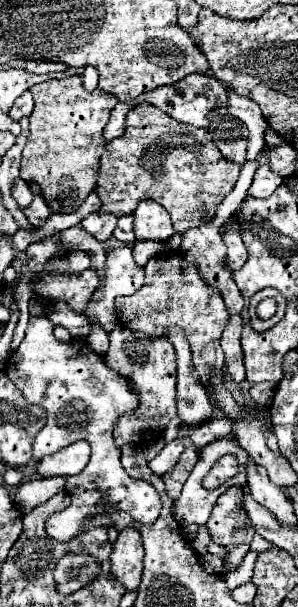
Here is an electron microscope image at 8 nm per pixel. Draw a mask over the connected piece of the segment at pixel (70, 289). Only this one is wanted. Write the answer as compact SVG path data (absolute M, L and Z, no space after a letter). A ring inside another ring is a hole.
M88 268L80 274L58 274L44 272L36 282L36 294L48 300L64 300L78 314L84 314L88 300L98 288L98 274L94 268Z

